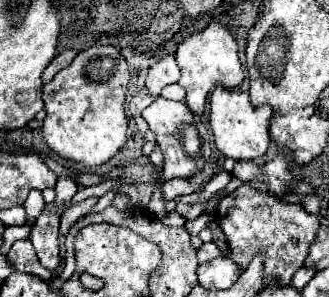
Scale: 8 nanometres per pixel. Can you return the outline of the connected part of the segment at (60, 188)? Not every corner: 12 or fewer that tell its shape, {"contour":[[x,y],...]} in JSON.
{"contour":[[58,177],[53,203],[60,209],[71,203],[78,185]]}

